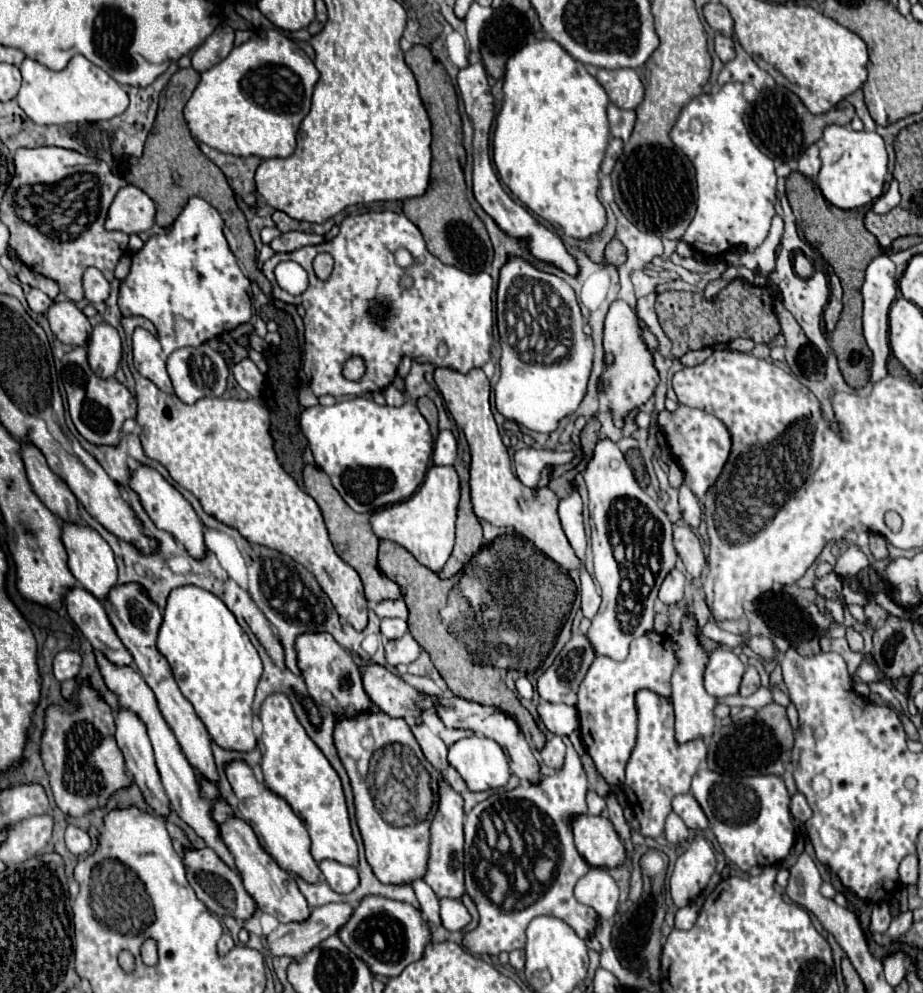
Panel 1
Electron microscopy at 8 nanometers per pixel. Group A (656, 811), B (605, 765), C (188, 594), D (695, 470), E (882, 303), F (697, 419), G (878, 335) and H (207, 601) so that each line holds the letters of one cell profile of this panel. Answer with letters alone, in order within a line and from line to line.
A
B
C H
D F
E G

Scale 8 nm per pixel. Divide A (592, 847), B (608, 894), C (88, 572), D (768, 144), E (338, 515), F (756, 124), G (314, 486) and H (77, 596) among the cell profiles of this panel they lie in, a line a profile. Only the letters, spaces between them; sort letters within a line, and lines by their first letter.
A
B
C
D F
E G
H

